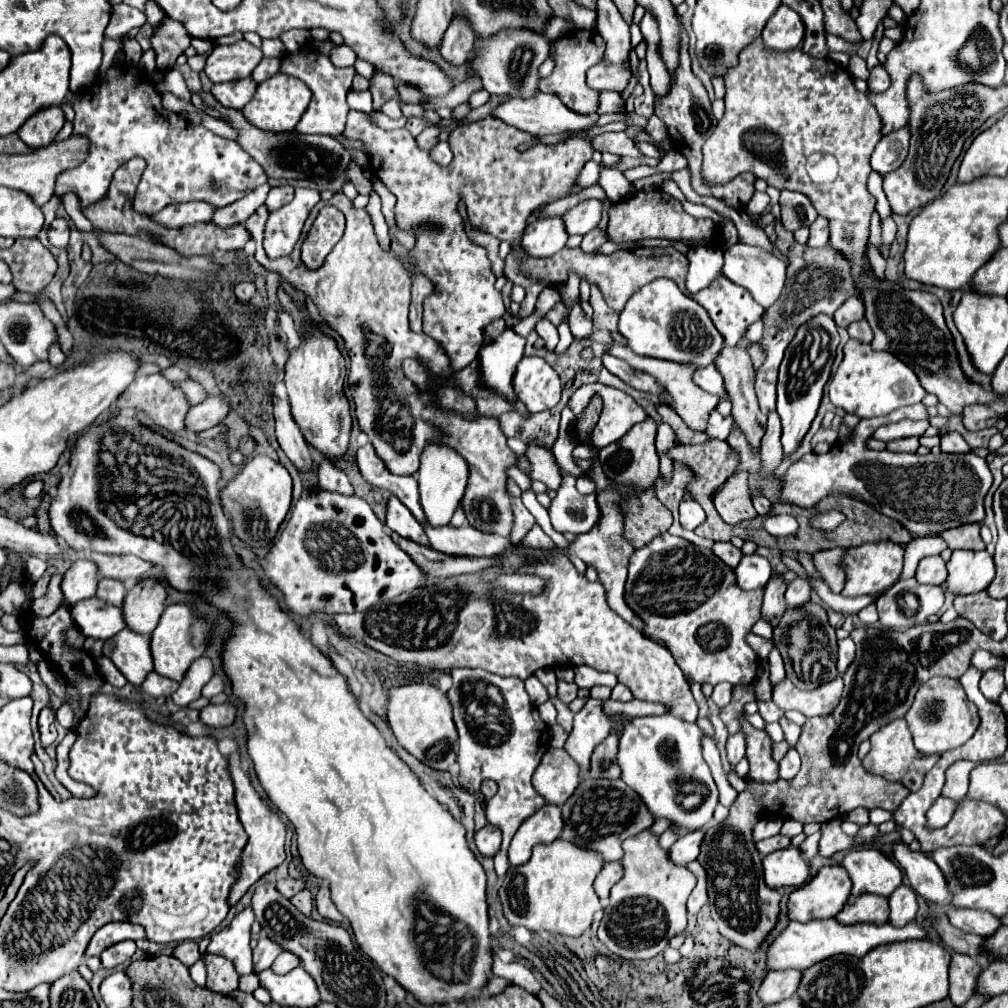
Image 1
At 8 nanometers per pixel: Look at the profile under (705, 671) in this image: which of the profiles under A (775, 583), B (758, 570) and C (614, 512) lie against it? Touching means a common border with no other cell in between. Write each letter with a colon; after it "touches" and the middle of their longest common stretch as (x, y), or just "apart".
A: touches (762, 602)
B: touches (742, 587)
C: touches (624, 593)

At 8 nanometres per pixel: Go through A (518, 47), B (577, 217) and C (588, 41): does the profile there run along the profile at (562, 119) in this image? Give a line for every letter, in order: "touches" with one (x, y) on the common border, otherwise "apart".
A: touches (525, 97)
B: apart
C: touches (566, 105)

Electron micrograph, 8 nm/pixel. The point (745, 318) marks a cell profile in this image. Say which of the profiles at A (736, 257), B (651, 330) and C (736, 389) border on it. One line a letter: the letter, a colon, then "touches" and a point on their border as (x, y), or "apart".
A: touches (746, 290)
B: touches (709, 316)
C: touches (733, 345)

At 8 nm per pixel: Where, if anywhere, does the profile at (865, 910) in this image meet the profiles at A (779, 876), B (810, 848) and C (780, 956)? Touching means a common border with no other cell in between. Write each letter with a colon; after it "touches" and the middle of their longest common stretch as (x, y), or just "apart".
A: apart
B: apart
C: touches (859, 923)

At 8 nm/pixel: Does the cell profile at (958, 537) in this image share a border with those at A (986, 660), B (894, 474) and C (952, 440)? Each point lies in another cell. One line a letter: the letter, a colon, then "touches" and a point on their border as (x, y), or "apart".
A: apart
B: touches (960, 525)
C: apart

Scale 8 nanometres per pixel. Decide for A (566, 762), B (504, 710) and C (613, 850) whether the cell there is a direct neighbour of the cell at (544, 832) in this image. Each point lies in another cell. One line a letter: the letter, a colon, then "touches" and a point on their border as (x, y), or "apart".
A: touches (552, 804)
B: touches (522, 823)
C: touches (563, 822)

